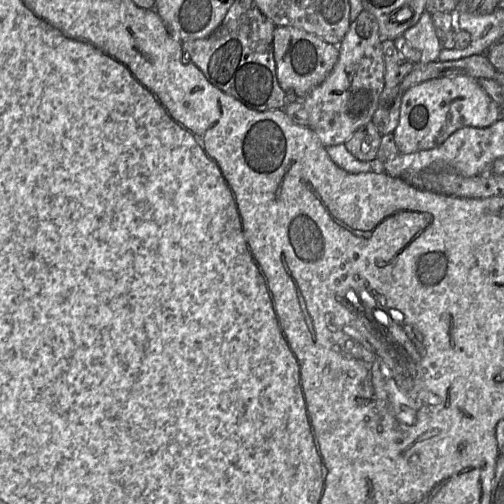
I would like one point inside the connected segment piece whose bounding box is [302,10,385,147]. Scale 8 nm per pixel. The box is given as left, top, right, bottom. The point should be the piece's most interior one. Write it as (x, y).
(347, 99)

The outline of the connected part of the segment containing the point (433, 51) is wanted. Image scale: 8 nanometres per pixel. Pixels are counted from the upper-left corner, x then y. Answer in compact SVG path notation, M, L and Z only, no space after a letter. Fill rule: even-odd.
M425 11L418 22L402 35L407 42L421 53L419 63L430 63L438 60L442 44L432 21L432 14Z

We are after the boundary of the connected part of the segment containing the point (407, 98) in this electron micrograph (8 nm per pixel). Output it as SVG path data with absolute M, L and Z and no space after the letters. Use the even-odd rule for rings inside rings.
M467 75L446 76L412 86L403 93L399 122L393 135L399 153L410 154L441 145L455 131L466 128L487 128L501 119L500 106L479 85L478 80Z

